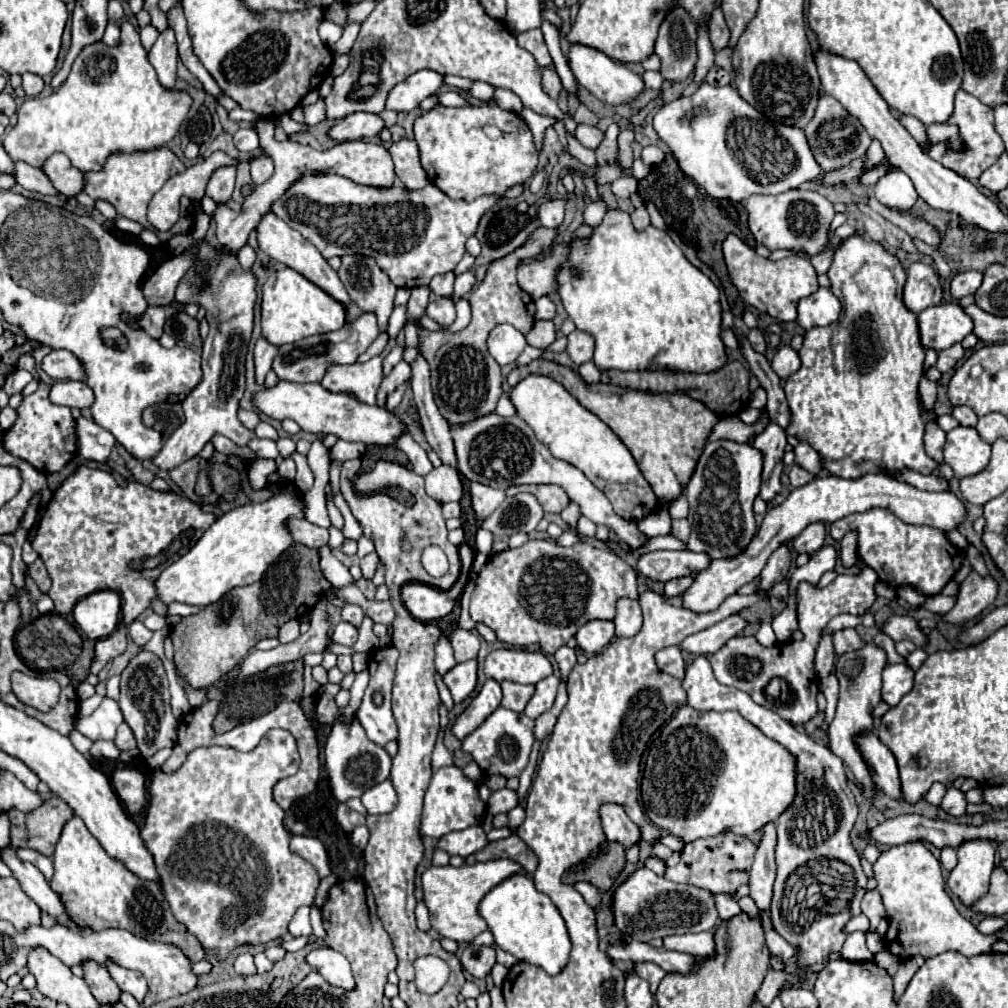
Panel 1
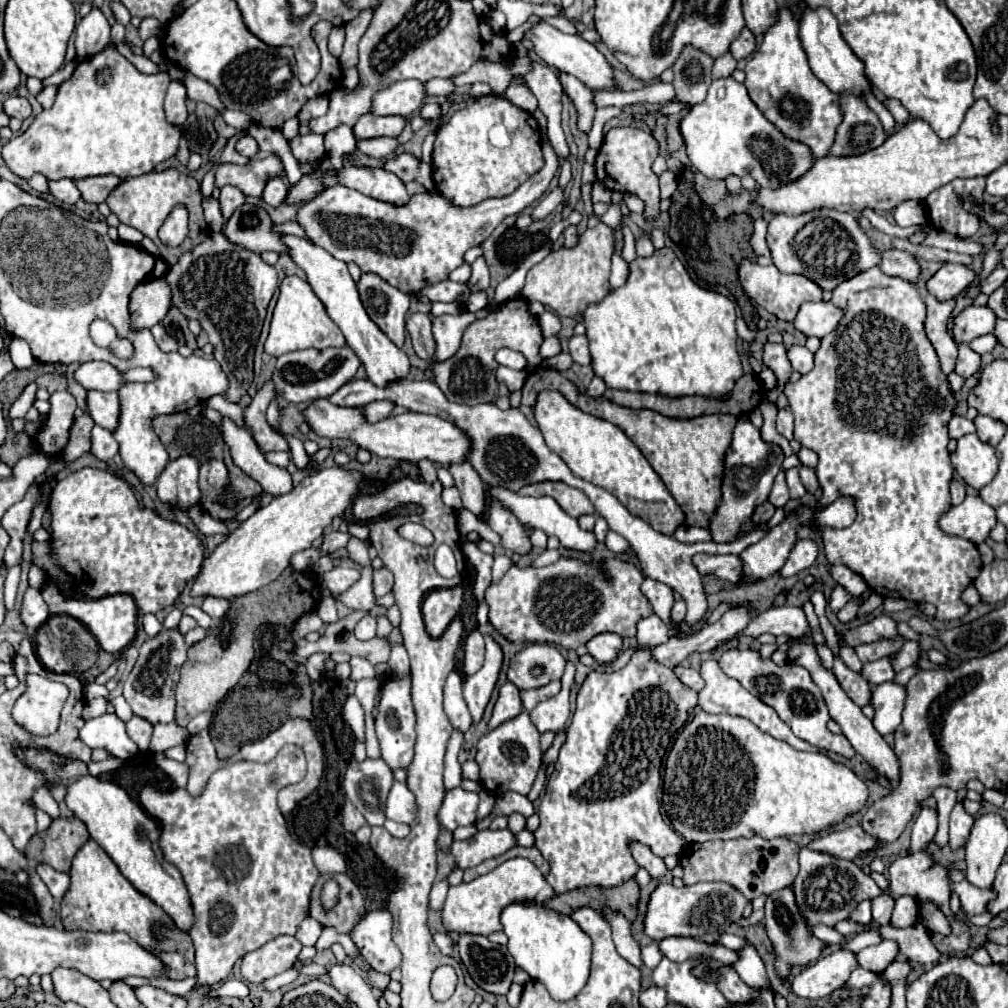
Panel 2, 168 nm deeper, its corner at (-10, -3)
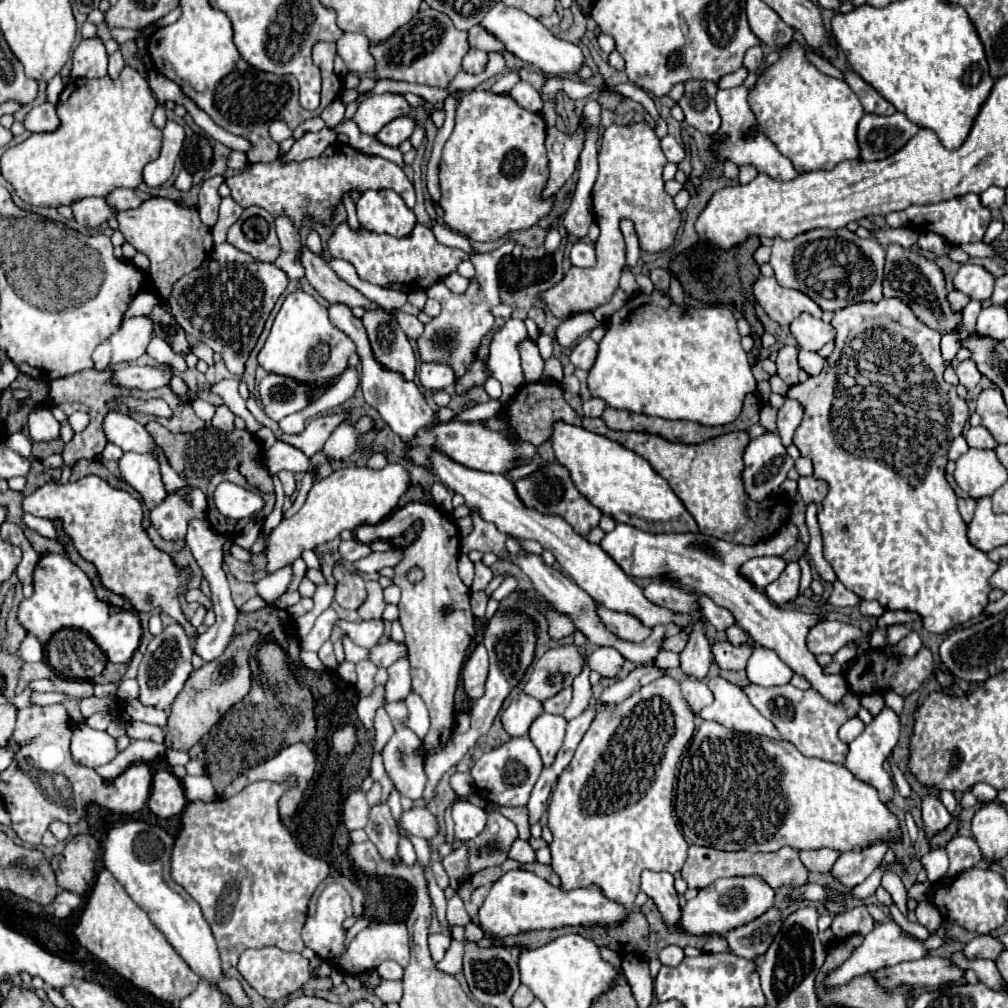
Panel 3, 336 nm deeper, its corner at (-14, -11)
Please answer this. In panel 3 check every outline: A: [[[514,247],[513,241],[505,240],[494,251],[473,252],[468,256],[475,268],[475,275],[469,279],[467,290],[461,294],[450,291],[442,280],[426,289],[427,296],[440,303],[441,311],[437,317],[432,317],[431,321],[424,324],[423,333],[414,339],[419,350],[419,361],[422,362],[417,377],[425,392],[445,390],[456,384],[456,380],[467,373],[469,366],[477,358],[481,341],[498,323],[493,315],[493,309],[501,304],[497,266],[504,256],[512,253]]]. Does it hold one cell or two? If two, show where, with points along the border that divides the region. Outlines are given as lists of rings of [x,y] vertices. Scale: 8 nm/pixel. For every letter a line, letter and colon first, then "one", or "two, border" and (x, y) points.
A: two, border (422, 363), (438, 362), (446, 364), (452, 370), (455, 380)

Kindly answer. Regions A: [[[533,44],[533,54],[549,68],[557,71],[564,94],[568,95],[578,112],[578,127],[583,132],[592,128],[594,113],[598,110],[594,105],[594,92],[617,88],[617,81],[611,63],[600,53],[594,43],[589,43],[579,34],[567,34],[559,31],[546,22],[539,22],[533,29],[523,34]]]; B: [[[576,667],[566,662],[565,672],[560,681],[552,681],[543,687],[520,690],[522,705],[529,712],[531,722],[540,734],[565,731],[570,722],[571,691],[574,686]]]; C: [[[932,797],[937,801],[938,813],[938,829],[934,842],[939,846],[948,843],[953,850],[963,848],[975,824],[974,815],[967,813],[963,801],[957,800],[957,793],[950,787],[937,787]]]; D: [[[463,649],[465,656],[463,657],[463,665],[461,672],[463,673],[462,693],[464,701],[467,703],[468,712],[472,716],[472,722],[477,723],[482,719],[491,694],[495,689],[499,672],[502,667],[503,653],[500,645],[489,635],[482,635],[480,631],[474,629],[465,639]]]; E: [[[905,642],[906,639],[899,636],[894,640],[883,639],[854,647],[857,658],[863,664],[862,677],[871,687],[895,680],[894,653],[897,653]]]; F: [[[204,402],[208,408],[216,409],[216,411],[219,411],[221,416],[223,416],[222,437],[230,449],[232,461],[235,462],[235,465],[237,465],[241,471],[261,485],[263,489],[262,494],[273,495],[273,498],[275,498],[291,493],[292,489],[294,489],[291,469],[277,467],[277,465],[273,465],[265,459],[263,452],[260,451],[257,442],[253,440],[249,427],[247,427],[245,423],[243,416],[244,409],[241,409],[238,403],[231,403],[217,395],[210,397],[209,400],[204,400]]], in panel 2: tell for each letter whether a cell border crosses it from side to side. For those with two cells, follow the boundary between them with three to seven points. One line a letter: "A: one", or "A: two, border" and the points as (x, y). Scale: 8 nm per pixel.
A: two, border (557, 71), (569, 72), (594, 91)
B: two, border (560, 681), (560, 689), (552, 696), (541, 700), (529, 712)
C: two, border (957, 800), (952, 806), (948, 818), (948, 842)
D: two, border (484, 635), (485, 651), (482, 664), (476, 671), (463, 676)
E: two, border (893, 654), (886, 654), (863, 664)
F: two, border (223, 417), (227, 416), (238, 426), (249, 432)

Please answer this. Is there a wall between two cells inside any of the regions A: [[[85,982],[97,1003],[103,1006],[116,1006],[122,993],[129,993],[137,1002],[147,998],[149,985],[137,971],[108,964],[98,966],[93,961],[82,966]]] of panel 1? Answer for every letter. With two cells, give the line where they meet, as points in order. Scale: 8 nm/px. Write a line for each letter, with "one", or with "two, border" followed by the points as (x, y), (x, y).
A: two, border (106, 967), (110, 977), (122, 992)

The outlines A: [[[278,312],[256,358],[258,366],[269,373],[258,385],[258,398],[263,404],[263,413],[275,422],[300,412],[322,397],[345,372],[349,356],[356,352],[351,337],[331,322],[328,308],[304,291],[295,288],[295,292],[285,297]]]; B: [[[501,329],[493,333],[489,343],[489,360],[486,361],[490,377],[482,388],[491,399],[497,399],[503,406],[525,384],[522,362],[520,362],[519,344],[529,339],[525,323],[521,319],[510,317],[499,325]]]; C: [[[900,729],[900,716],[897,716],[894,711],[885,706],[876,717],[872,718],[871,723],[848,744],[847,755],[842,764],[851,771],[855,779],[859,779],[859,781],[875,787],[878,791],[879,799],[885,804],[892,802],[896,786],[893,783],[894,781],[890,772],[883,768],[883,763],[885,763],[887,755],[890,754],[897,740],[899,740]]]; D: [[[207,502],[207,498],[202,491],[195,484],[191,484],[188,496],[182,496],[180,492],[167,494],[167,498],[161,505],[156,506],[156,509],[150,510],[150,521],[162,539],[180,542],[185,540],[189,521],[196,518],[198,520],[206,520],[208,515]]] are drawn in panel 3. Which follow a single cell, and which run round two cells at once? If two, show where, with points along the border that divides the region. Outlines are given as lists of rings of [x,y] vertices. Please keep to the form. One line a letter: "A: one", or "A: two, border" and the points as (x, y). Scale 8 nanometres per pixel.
A: two, border (269, 373), (273, 372), (282, 376), (288, 376), (304, 384), (327, 388)
B: two, border (490, 377), (492, 376), (501, 386), (499, 399)
C: one
D: one

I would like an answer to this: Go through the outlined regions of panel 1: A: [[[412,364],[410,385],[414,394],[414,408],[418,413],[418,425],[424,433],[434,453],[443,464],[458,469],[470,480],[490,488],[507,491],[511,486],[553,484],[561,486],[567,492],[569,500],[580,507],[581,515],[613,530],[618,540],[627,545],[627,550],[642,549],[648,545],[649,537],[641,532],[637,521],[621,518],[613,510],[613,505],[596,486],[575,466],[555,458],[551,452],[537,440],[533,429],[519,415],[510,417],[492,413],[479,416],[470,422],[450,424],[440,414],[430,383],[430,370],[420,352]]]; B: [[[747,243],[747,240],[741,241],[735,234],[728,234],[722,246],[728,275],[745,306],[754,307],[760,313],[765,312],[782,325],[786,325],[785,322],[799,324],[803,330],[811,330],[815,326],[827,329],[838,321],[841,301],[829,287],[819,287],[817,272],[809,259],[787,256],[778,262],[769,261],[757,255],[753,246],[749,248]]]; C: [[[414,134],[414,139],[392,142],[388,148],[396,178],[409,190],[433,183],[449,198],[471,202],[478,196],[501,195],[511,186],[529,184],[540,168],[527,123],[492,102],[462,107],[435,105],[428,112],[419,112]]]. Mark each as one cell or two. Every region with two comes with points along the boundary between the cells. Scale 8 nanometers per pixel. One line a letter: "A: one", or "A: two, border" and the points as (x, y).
A: two, border (450, 424), (449, 433), (453, 442), (457, 468)
B: two, border (819, 287), (796, 304), (794, 323)
C: two, border (414, 139), (418, 147), (420, 163), (430, 182)

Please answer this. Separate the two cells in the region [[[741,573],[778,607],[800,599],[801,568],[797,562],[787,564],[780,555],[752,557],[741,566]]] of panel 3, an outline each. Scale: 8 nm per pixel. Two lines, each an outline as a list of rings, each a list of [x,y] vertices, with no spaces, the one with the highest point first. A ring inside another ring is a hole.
[[[780,555],[752,557],[741,566],[741,573],[753,582],[755,587],[765,590],[776,581],[787,568],[787,561]]]
[[[799,563],[787,564],[787,568],[780,577],[765,587],[764,593],[776,606],[781,607],[790,602],[799,601],[799,584],[801,579],[801,568]]]

